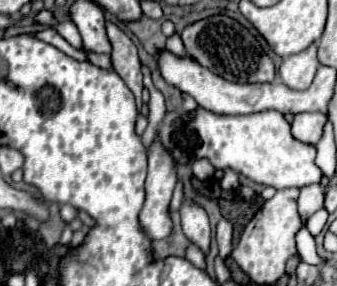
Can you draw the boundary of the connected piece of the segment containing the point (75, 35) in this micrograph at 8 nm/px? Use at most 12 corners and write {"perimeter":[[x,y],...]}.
{"perimeter":[[54,22],[62,34],[76,50],[82,48],[82,38],[74,22]]}

